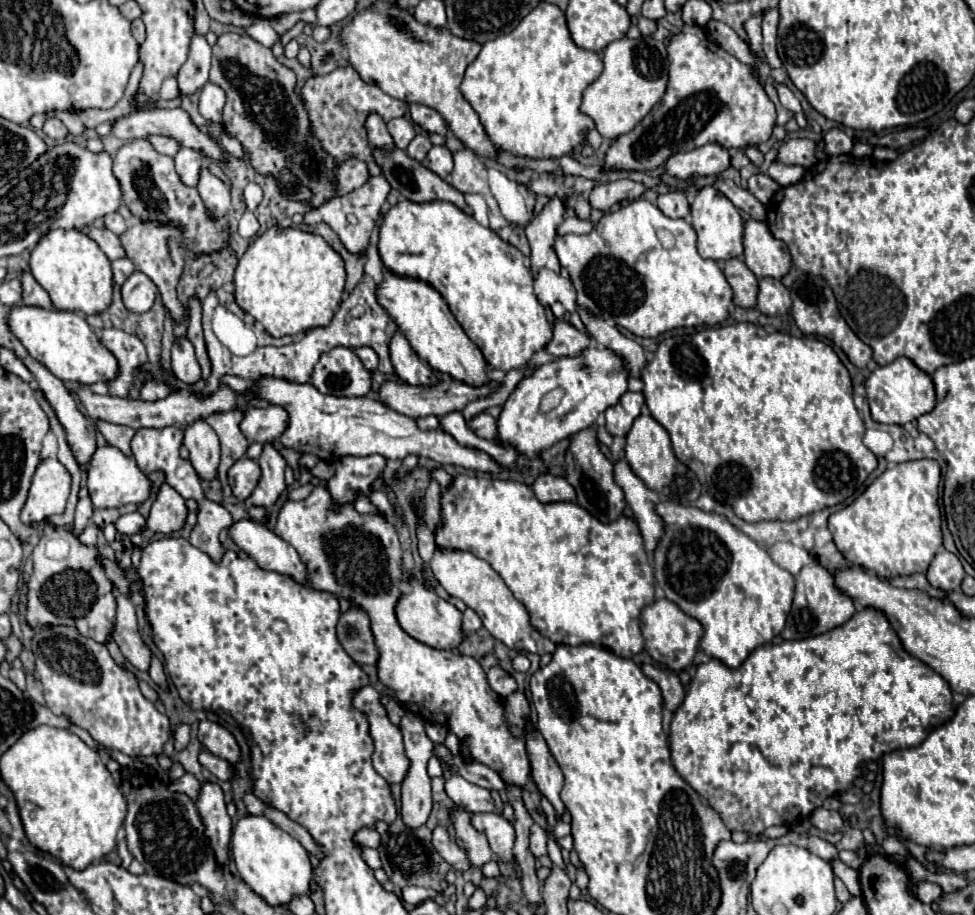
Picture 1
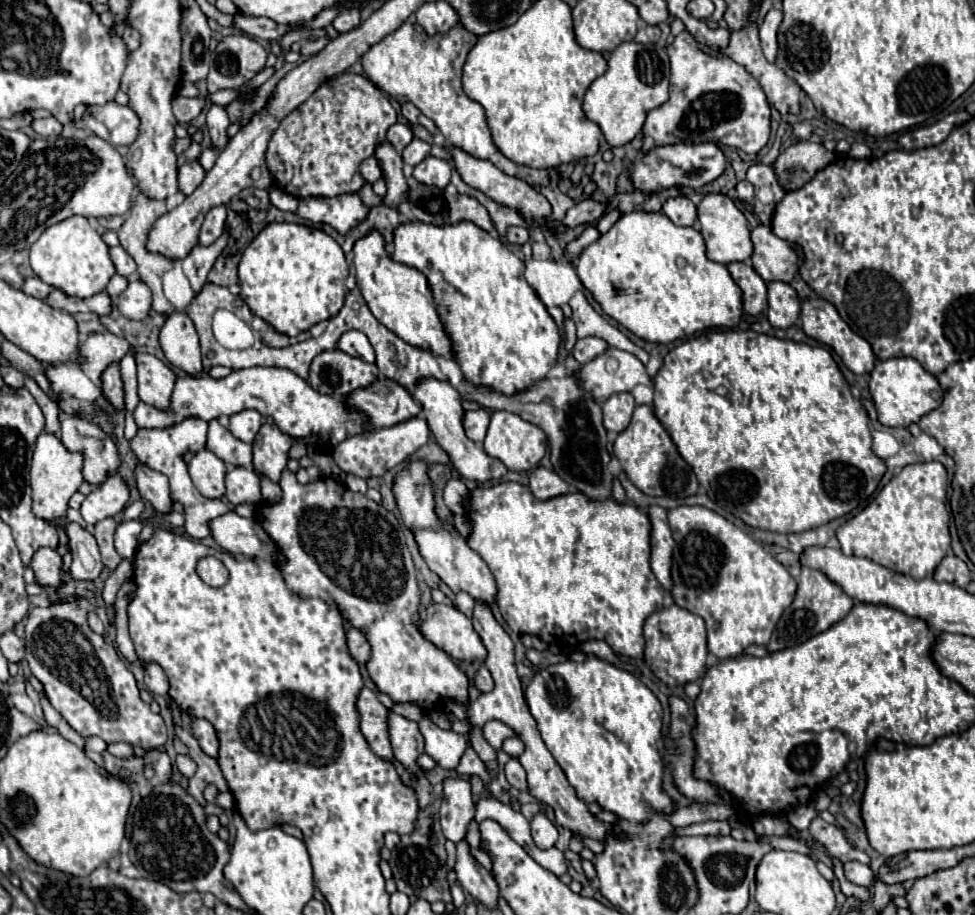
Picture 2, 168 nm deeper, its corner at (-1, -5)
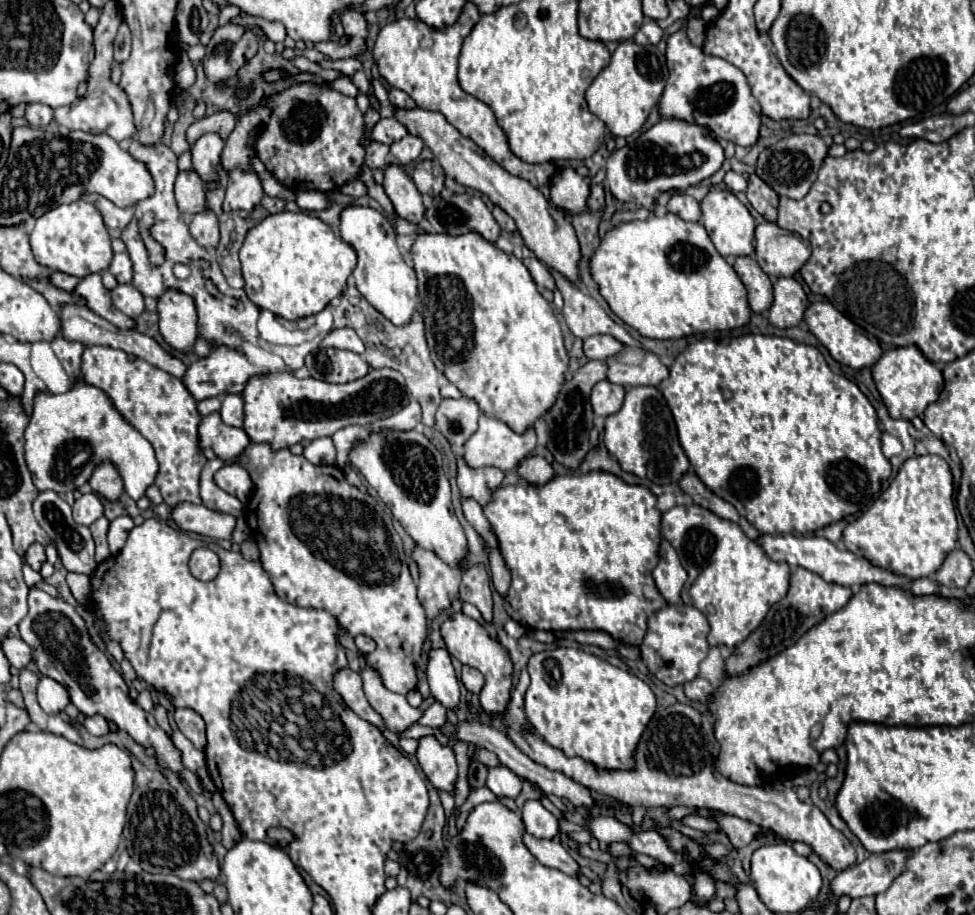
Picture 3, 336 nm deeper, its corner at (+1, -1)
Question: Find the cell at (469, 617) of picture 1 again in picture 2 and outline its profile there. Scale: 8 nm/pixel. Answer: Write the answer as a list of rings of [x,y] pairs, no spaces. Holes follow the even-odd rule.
[[[455,593],[455,603],[457,603],[459,611],[463,611],[469,619],[473,617],[473,605],[475,605],[475,601],[467,593]]]

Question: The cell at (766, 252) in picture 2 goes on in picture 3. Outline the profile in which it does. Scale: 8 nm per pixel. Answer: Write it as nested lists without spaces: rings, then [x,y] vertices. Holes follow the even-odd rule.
[[[775,223],[755,227],[755,259],[771,277],[793,277],[809,259],[811,249],[793,233],[779,229]]]

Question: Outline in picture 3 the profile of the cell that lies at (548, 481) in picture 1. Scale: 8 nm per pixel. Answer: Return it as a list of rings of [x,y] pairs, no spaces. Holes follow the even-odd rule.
[[[537,455],[523,459],[519,463],[519,469],[517,471],[531,485],[545,485],[545,483],[549,483],[557,475],[555,469],[543,457],[537,457]]]

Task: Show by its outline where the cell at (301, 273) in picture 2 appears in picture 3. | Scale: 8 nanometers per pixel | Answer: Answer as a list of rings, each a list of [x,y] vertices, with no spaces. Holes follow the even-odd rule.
[[[283,211],[255,225],[239,251],[245,293],[259,307],[295,321],[323,311],[343,293],[347,277],[355,269],[355,251],[335,231],[309,213]]]

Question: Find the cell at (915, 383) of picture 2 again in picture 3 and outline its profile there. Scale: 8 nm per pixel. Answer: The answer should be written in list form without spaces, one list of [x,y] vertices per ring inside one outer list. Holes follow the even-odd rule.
[[[915,345],[907,347],[895,347],[881,355],[881,359],[873,365],[873,381],[877,385],[877,391],[887,407],[887,413],[891,419],[913,419],[921,417],[925,407],[939,399],[939,393],[943,389],[943,375],[937,365],[927,361],[923,353]]]

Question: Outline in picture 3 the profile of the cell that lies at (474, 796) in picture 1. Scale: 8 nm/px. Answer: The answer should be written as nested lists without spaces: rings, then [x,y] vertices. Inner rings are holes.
[[[525,831],[523,843],[545,867],[559,869],[559,871],[563,871],[565,875],[571,875],[571,877],[579,875],[577,861],[561,847],[561,843],[557,839],[549,839],[549,841],[547,839],[535,839],[533,835],[529,835]]]

